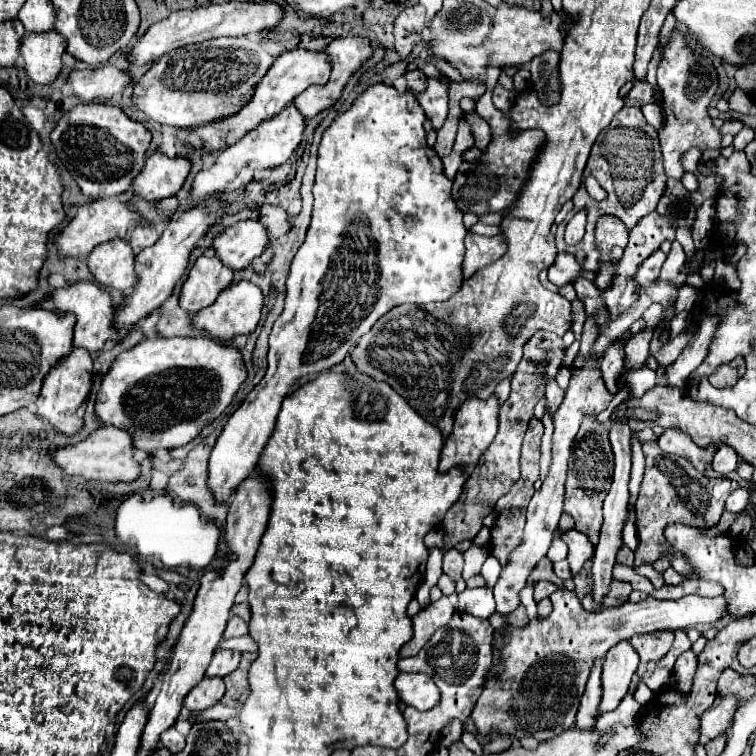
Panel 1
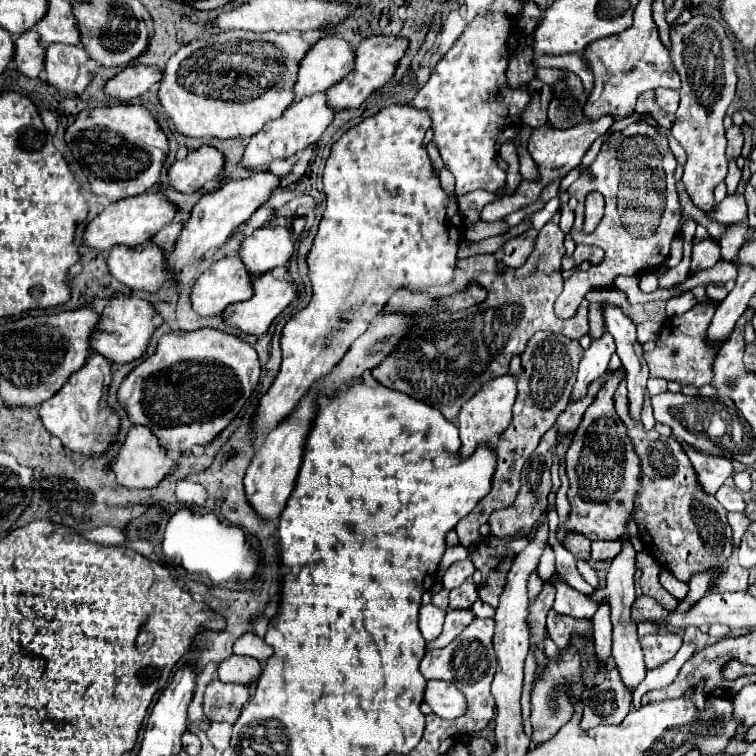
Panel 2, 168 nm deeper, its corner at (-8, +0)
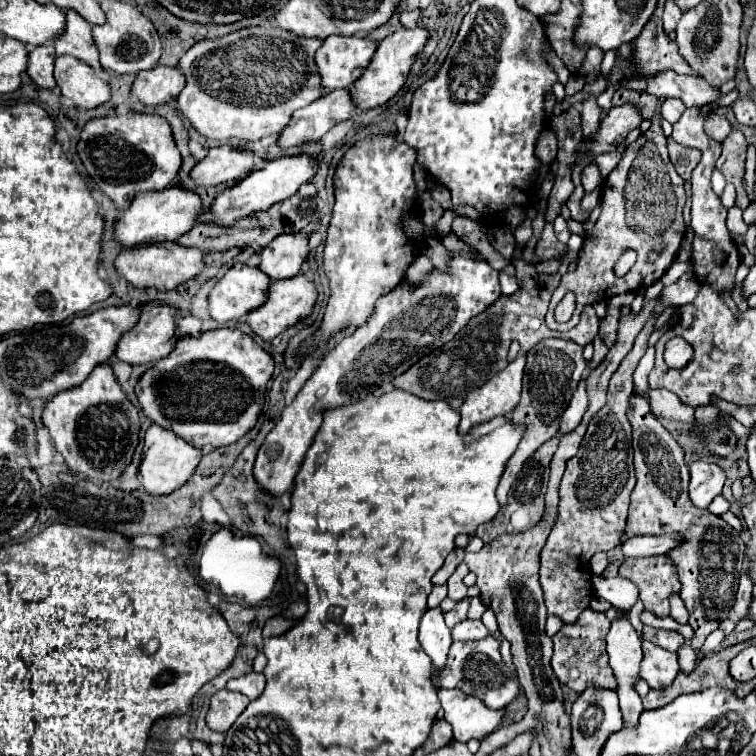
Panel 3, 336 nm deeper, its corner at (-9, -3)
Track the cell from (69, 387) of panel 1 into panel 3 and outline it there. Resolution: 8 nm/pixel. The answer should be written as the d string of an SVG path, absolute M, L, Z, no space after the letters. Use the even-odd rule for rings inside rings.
M98 364L82 386L56 394L46 404L42 422L48 428L56 450L64 456L68 468L100 482L118 478L130 464L140 432L138 408L122 392L110 364Z

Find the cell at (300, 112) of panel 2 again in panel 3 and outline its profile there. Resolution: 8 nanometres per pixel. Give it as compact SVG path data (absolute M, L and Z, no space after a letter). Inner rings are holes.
M346 88L324 92L316 102L296 110L290 124L280 132L276 144L280 148L292 148L306 142L320 140L334 124L350 118L354 104Z

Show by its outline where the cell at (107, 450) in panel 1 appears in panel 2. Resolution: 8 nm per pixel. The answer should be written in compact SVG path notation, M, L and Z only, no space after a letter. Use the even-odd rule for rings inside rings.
M131 427L117 461L111 465L111 473L115 473L117 483L129 489L153 489L157 487L167 475L177 469L177 461L169 459L167 449L161 447L159 439L147 427Z

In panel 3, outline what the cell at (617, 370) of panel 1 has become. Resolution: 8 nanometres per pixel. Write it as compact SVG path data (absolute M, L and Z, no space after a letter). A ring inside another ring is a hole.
M632 394L628 400L628 420L634 426L632 428L632 446L634 446L634 466L636 466L636 488L632 492L632 502L630 502L630 512L628 512L628 524L626 524L626 536L644 536L644 534L680 534L682 542L678 546L674 546L672 550L666 552L666 556L672 560L678 580L682 584L680 596L690 612L690 626L694 628L694 640L692 640L692 648L698 650L700 644L706 640L706 636L710 632L714 632L720 624L720 620L724 620L730 612L730 608L734 606L734 596L738 590L738 580L744 568L744 542L740 538L740 534L728 526L720 516L708 512L708 510L700 510L690 502L688 496L688 466L684 462L684 450L680 448L680 444L672 438L672 434L650 414L650 406L648 400Z

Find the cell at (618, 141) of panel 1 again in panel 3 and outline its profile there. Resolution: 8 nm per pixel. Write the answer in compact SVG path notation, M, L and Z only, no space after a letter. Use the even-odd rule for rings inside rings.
M642 134L636 142L632 142L624 150L620 164L604 180L602 198L600 198L600 218L594 230L590 232L588 244L584 244L582 254L578 256L576 270L564 274L560 286L554 290L554 296L550 300L550 308L546 314L548 328L558 332L568 332L578 324L580 312L586 304L604 302L610 296L616 296L622 292L636 292L642 286L650 286L658 282L662 274L668 270L668 266L674 262L680 250L680 244L684 240L684 232L686 232L686 226L682 220L684 202L686 202L684 180L680 178L674 164L670 162L670 156L666 150L666 136ZM656 244L662 244L664 248L654 262L648 262L648 254L652 252ZM626 250L634 250L638 254L638 260L626 276L616 278L614 264ZM566 286L568 286L568 292L576 294L576 310L570 322L558 324L554 320L554 308L566 294Z

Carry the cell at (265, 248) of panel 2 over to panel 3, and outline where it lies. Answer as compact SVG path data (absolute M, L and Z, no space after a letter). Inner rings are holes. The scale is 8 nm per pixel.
M290 232L274 238L272 248L260 250L260 270L272 280L286 280L300 272L302 262L308 256L308 234Z

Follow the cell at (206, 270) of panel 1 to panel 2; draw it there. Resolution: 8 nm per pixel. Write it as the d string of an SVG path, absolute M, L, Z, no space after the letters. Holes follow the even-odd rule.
M239 255L213 263L195 283L191 291L193 311L201 317L221 315L227 305L253 297L251 273Z

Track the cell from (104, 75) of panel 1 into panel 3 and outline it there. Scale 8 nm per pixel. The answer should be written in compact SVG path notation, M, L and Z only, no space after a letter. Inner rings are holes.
M156 66L152 70L142 70L136 74L136 80L132 84L132 94L146 106L156 106L156 104L166 104L170 98L176 98L178 92L184 86L184 78L176 68L166 68L166 66Z

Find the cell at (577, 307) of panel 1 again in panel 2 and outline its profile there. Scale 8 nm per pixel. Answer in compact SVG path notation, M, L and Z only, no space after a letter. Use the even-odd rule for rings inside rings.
M591 303L589 305L589 335L593 339L599 339L605 333L605 317L603 317L603 305L601 303Z

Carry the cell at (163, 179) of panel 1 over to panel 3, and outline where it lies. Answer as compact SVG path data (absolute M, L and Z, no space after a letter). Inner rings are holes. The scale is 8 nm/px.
M224 144L218 148L210 148L206 158L202 158L192 170L190 178L196 186L218 186L228 180L242 180L254 170L252 152L238 152L232 146Z

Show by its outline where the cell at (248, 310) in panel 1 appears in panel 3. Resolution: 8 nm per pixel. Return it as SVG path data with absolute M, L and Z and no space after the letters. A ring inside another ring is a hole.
M298 274L290 280L278 280L278 282L270 284L268 300L262 306L258 306L246 314L246 324L252 328L252 332L256 336L260 336L262 340L270 340L270 338L282 334L284 328L296 324L300 318L306 318L312 312L314 302L316 302L316 288L304 274Z

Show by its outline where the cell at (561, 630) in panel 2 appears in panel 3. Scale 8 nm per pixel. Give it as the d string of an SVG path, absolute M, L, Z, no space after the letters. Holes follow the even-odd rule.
M592 608L584 610L584 616L588 616L588 628L582 624L568 624L562 630L558 630L552 636L554 642L554 656L552 666L558 676L558 680L566 686L570 686L576 692L584 692L588 686L596 688L616 688L614 672L608 666L608 654L606 654L606 634L610 628L610 620ZM604 634L604 638L602 638Z

